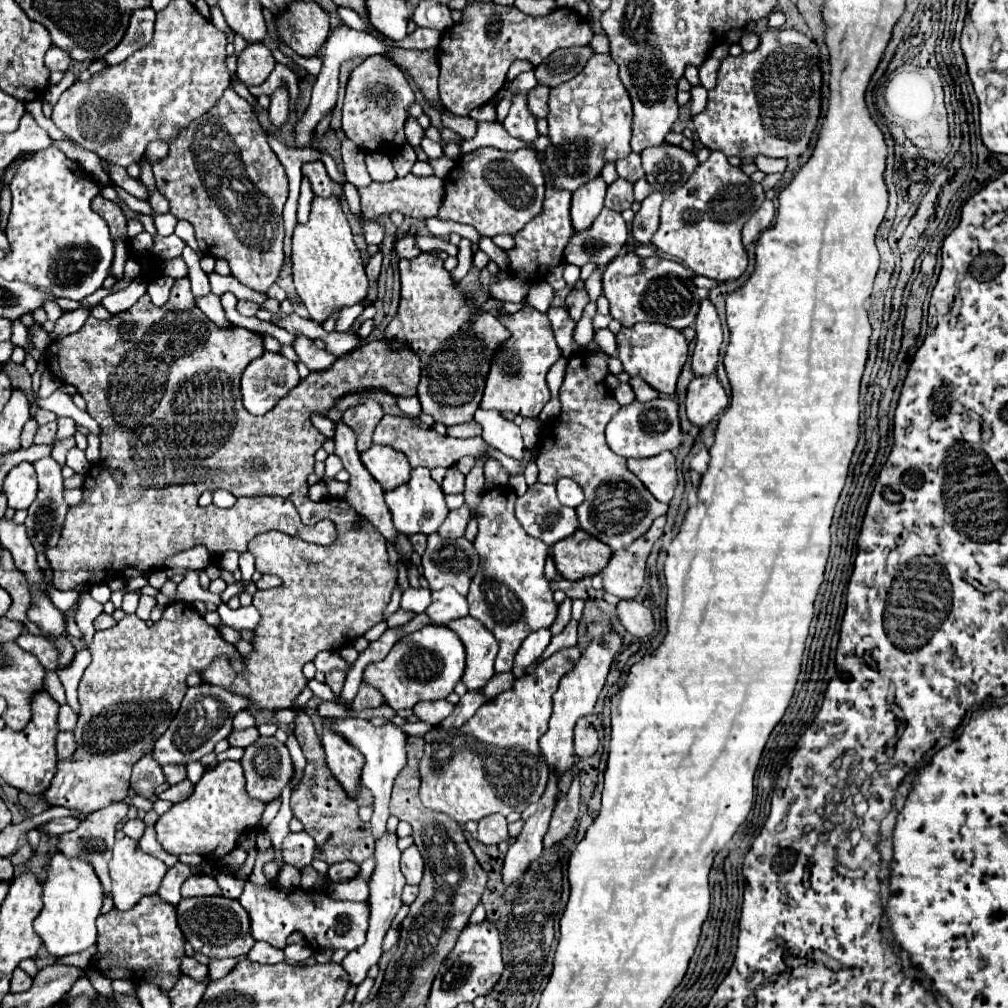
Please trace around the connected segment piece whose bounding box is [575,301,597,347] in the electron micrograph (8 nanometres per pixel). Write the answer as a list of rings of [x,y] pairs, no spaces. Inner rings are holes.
[[[589,301],[587,307],[585,307],[585,313],[583,313],[583,317],[581,317],[581,321],[579,321],[577,327],[575,327],[575,341],[577,341],[581,347],[585,347],[585,345],[593,339],[591,319],[593,319],[595,313],[597,313],[597,303]]]

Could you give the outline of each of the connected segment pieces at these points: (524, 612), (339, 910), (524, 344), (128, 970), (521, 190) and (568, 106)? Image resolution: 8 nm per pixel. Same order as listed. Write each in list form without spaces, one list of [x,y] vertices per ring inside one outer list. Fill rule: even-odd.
[[[509,485],[493,487],[483,493],[483,499],[477,507],[479,535],[473,541],[481,563],[477,575],[471,579],[471,589],[467,593],[471,607],[469,615],[479,619],[499,641],[499,653],[495,659],[497,673],[511,671],[513,659],[523,639],[537,629],[551,627],[557,617],[557,605],[553,603],[549,581],[543,575],[549,547],[525,533],[513,513],[515,499],[517,495]]]
[[[247,881],[237,901],[249,913],[251,937],[255,941],[267,941],[277,949],[285,949],[287,937],[293,931],[301,933],[315,951],[323,951],[323,949],[353,951],[365,943],[365,933],[369,923],[367,903],[333,899],[325,891],[313,891],[313,889],[305,891],[299,887],[297,889],[283,887],[277,881],[267,885],[255,885]]]
[[[525,305],[519,313],[501,319],[501,323],[511,331],[511,339],[493,357],[481,409],[495,409],[501,413],[511,411],[521,417],[537,417],[543,405],[551,399],[545,375],[561,357],[561,351],[549,327],[549,319],[545,313],[539,313],[531,305]]]
[[[157,895],[143,897],[137,907],[129,911],[111,909],[107,915],[97,919],[99,925],[99,953],[93,957],[93,967],[109,979],[133,979],[133,981],[153,981],[169,991],[173,983],[181,977],[179,963],[185,955],[183,933],[177,925],[175,907],[157,899]],[[115,971],[115,975],[113,975]]]
[[[487,147],[457,159],[457,165],[445,177],[445,199],[437,217],[443,221],[473,225],[483,229],[490,238],[507,233],[515,235],[525,223],[541,213],[543,197],[545,173],[535,151],[519,149],[509,153]]]
[[[593,55],[585,69],[573,77],[573,81],[561,83],[551,89],[549,93],[549,141],[551,145],[543,151],[543,161],[547,171],[553,175],[553,189],[557,191],[577,191],[589,179],[597,179],[601,175],[601,169],[605,163],[615,163],[621,157],[627,157],[631,153],[631,123],[633,123],[633,111],[631,111],[631,99],[623,87],[623,83],[617,77],[617,63],[611,59],[611,55]]]

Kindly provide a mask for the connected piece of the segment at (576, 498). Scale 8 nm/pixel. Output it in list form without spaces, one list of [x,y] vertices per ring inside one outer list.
[[[559,479],[557,495],[559,495],[559,501],[567,507],[577,507],[583,503],[583,489],[573,479]]]

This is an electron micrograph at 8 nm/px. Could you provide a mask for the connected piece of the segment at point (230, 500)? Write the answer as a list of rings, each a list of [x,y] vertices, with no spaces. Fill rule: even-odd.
[[[217,489],[217,491],[213,493],[213,503],[215,503],[217,507],[233,507],[233,505],[235,505],[235,501],[237,501],[237,497],[235,497],[235,495],[231,495],[229,491]]]

